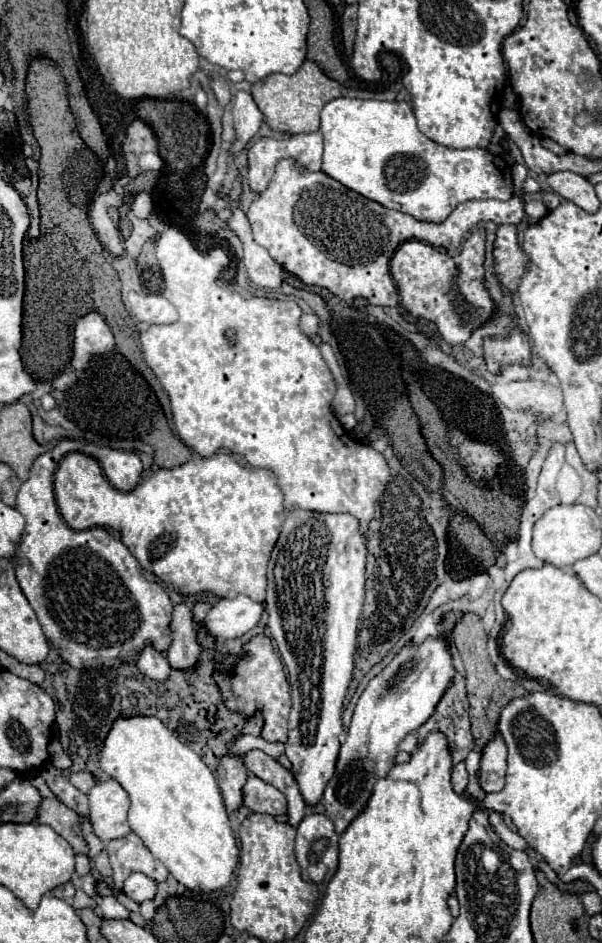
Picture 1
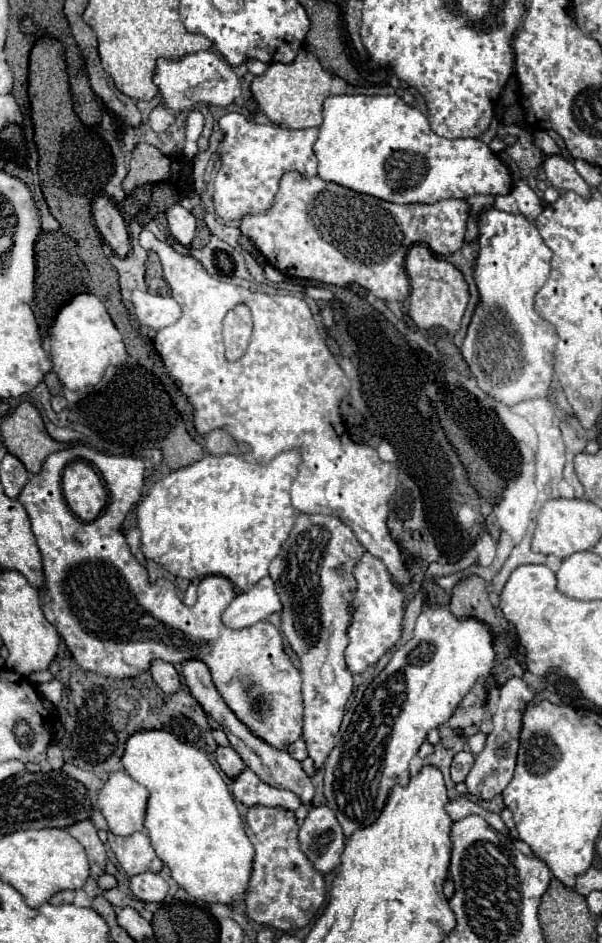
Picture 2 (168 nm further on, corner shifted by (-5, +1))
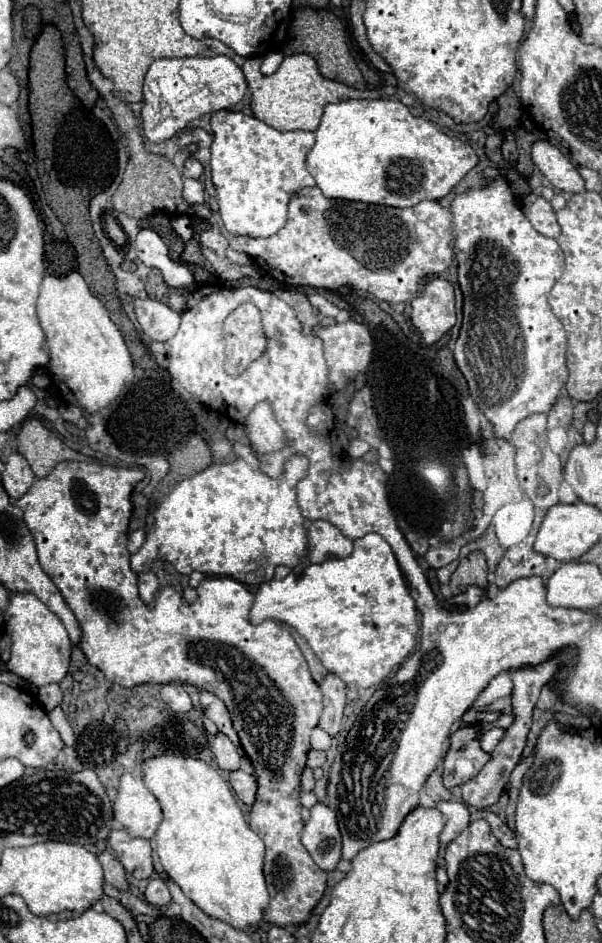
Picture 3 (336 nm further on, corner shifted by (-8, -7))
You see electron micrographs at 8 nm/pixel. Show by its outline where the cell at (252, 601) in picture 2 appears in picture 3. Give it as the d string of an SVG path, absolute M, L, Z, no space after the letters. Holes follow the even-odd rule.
M368 534L354 540L354 552L346 560L326 560L320 566L310 566L300 578L292 572L282 580L264 582L252 602L250 624L260 624L264 620L284 622L298 630L310 644L312 652L318 656L328 672L338 674L350 690L364 690L382 682L402 660L412 652L416 644L416 606L408 594L408 586L402 580L396 556L392 548L378 534Z

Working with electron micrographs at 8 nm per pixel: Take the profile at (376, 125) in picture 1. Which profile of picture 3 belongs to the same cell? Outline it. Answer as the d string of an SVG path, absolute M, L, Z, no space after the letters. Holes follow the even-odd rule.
M392 98L373 100L344 100L328 104L322 122L316 130L316 144L306 158L308 172L314 176L318 188L326 198L360 200L368 204L384 204L394 208L416 206L422 200L438 200L450 194L450 190L478 164L478 154L468 142L449 135L453 125L459 125L444 114L450 122L438 128L427 118L416 118L410 110Z

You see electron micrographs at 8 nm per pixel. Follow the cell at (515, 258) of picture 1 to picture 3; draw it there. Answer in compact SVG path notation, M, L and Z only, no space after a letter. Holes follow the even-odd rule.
M492 180L490 188L488 190L468 190L464 194L458 194L452 202L452 216L454 216L454 254L458 258L458 282L460 282L460 288L464 292L464 322L462 322L462 330L460 330L460 336L458 336L458 342L456 342L456 348L454 348L454 358L456 358L456 364L460 368L460 372L464 374L466 382L468 382L468 388L470 388L470 396L476 398L476 404L480 406L480 410L486 414L486 418L494 424L494 430L500 438L510 438L514 426L530 416L530 414L536 414L536 412L548 412L566 378L568 378L568 370L566 370L566 332L562 328L562 322L552 314L550 306L548 306L548 294L552 290L552 286L556 284L556 280L562 276L564 272L564 254L558 246L558 242L554 238L546 238L542 236L540 232L536 232L532 228L532 224L528 222L528 218L522 214L521 204L516 202L516 198L512 196L506 180Z

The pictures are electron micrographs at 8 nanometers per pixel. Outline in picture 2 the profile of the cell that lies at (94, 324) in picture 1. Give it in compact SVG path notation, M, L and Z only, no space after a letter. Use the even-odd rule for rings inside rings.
M77 294L57 310L57 316L47 330L51 340L53 372L59 376L65 388L83 390L103 380L105 368L111 364L123 364L127 358L123 338L109 318L103 302L95 294Z

